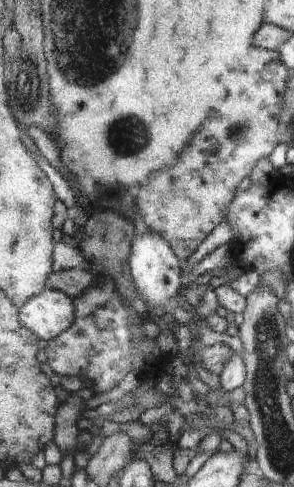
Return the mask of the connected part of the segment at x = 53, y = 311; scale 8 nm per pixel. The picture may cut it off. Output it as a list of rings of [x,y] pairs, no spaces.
[[[46,289],[17,308],[21,325],[45,341],[56,338],[76,320],[76,308],[69,295]]]

